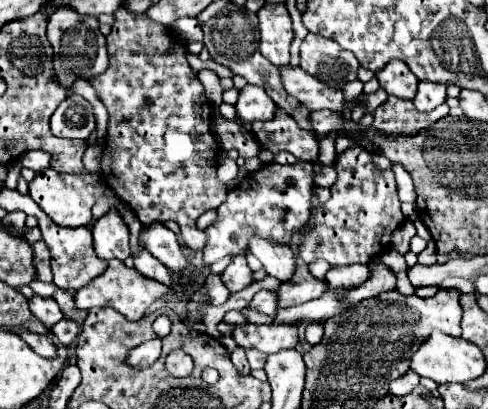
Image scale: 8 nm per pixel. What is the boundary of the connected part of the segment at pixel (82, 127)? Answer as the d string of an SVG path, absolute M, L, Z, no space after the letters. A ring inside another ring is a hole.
M68 96L50 118L52 134L58 138L86 140L94 132L92 104L82 96Z

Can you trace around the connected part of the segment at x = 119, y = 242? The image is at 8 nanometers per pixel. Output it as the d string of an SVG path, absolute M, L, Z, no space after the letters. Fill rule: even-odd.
M110 208L102 218L92 224L94 248L102 260L126 260L130 256L128 248L128 226L116 208Z

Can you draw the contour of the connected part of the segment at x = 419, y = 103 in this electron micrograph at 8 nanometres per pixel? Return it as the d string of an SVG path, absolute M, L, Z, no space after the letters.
M418 82L418 92L414 96L414 106L418 112L430 112L446 100L446 86L440 82Z

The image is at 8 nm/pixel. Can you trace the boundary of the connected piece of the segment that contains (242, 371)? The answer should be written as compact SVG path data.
M238 346L231 353L231 361L233 362L240 375L246 376L250 374L251 368L248 361L246 360L246 355L242 347Z

